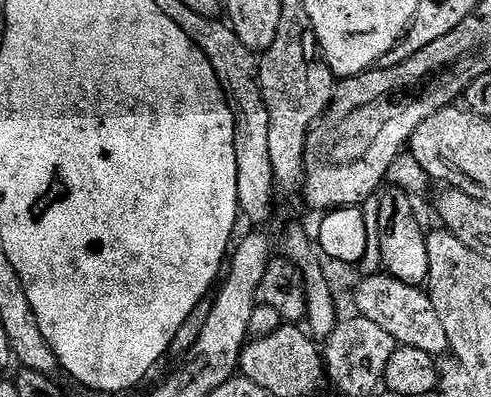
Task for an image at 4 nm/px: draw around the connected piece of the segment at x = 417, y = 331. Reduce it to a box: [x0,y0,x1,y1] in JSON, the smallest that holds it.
[355,275,449,358]

